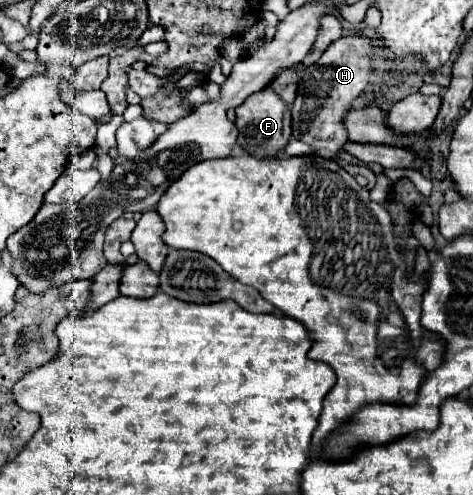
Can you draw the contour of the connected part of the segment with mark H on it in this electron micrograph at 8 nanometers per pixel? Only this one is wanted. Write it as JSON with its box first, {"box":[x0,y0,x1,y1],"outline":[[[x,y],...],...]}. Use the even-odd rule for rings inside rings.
{"box":[292,35,378,155],"outline":[[[348,35],[340,37],[336,43],[332,43],[324,55],[304,71],[304,81],[298,85],[298,93],[292,105],[292,135],[298,141],[304,141],[318,151],[336,155],[342,147],[342,143],[348,141],[346,129],[344,129],[344,115],[348,109],[352,109],[354,101],[364,93],[364,87],[370,83],[370,77],[374,73],[372,65],[374,59],[370,57],[372,51],[378,47],[372,45],[372,39],[360,37],[360,35]]]}

